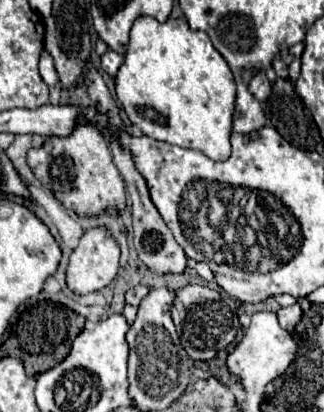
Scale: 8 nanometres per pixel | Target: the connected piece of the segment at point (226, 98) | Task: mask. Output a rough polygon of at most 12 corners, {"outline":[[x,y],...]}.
{"outline":[[137,18],[115,92],[145,136],[231,156],[235,78],[185,18]]}

